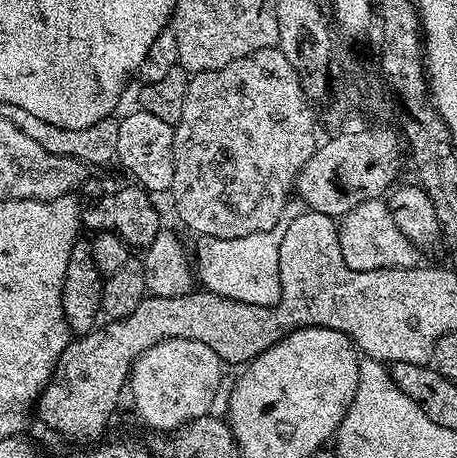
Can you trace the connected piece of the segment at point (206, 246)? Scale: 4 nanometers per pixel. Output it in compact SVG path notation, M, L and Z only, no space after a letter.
M278 227L271 231L263 231L255 235L243 235L239 239L219 239L211 237L200 242L195 257L195 273L206 290L230 297L252 305L274 305L281 298L281 244L284 228Z

